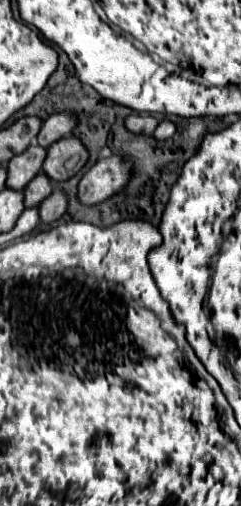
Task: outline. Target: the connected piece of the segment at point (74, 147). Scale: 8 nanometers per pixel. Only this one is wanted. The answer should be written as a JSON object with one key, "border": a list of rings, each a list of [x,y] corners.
{"border":[[[65,137],[47,149],[47,157],[43,161],[41,171],[53,183],[67,181],[87,163],[87,157],[89,153],[77,137]]]}

